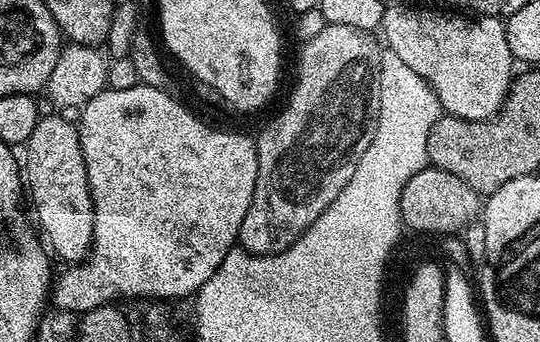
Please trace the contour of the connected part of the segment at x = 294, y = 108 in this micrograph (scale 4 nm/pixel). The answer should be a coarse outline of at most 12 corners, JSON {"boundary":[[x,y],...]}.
{"boundary":[[373,33],[303,41],[238,244],[286,251],[374,138]]}

